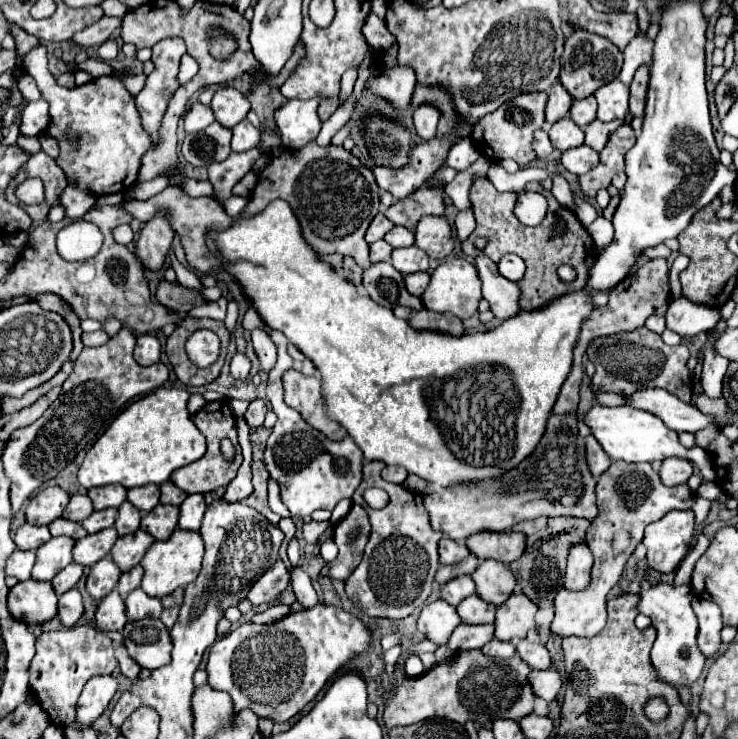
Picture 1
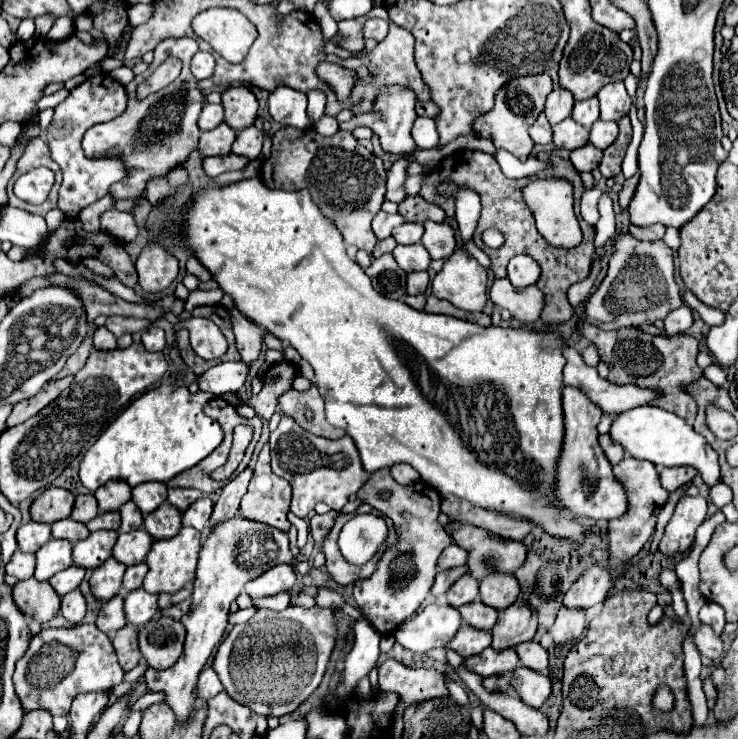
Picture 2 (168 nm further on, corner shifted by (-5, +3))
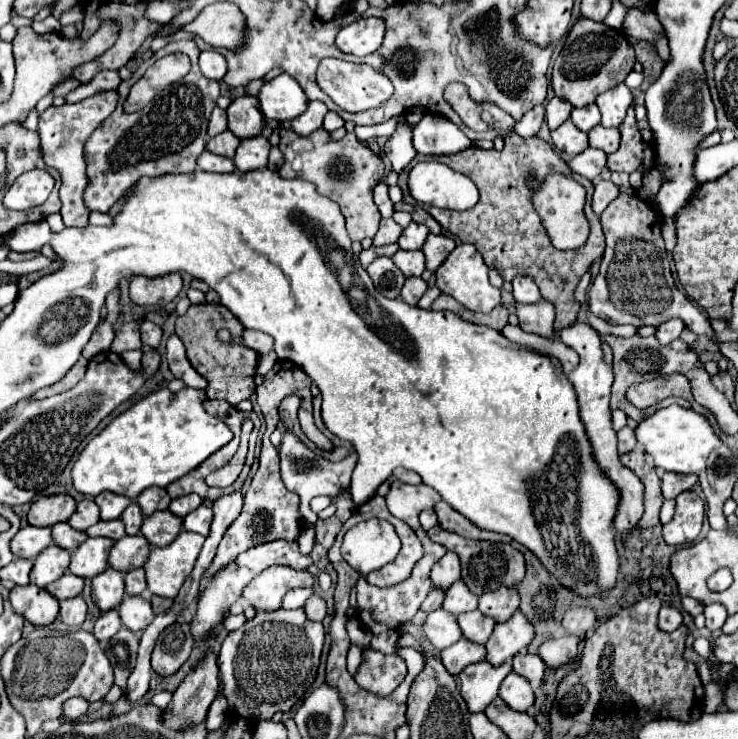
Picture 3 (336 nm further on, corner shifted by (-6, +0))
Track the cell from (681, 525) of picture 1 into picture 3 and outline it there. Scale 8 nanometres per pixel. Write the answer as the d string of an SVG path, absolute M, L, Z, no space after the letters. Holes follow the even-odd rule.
M685 491L677 497L673 519L663 525L663 539L667 545L693 543L701 531L705 519L705 505L697 493Z

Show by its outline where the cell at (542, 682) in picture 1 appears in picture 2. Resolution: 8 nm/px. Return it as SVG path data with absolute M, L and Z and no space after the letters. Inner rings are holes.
M524 666L514 668L510 684L518 692L520 700L532 708L540 708L552 690L552 682L548 676L542 676Z

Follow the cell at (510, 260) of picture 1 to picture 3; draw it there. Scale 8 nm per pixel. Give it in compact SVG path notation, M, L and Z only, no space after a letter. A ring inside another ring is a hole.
M517 275L513 279L513 297L519 303L535 303L535 301L539 301L541 295L539 295L539 289L537 289L533 277Z

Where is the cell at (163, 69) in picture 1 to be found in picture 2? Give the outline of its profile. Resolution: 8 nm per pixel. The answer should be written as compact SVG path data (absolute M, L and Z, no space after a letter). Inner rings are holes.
M166 38L162 40L156 50L154 50L154 62L150 64L150 72L152 68L156 68L158 64L162 64L162 60L166 60L168 56L174 56L174 58L180 58L184 68L182 68L182 74L172 82L168 84L166 88L162 88L160 92L156 94L150 94L148 98L144 100L138 100L136 98L136 86L144 80L142 76L136 76L128 86L126 86L126 92L128 92L128 106L126 106L126 112L110 122L104 122L104 124L96 124L92 126L84 138L82 138L82 150L88 158L120 158L122 164L126 166L126 178L122 178L118 184L112 184L108 194L112 196L114 202L118 200L126 200L126 198L138 198L140 194L146 192L146 184L150 178L160 178L160 176L166 176L170 170L182 166L190 152L196 150L198 146L198 138L200 138L200 130L198 130L198 116L200 116L200 110L202 110L202 104L204 104L204 94L202 90L198 88L198 80L192 76L190 72L190 60L192 56L198 52L198 44L196 40L192 38Z

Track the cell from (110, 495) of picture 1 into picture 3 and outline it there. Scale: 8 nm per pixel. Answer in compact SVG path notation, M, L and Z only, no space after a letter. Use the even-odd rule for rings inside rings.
M103 491L101 495L95 497L95 503L101 509L101 519L103 521L111 521L111 519L121 517L121 511L125 511L125 507L131 505L133 501L127 499L127 497L123 497L123 495L111 493L111 491Z

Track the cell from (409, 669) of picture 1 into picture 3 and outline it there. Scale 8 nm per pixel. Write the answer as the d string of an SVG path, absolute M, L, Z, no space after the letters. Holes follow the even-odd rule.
M437 609L437 611L429 613L423 623L423 631L425 631L425 637L429 639L429 643L439 651L453 645L455 641L459 641L463 637L461 627L457 625L457 617L449 615L445 609Z

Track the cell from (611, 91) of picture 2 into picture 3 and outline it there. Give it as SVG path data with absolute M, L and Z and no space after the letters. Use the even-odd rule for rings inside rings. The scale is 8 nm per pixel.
M619 83L613 89L599 95L599 99L595 103L599 105L601 115L603 115L601 125L603 127L619 127L625 119L629 105L633 103L633 95L625 83Z

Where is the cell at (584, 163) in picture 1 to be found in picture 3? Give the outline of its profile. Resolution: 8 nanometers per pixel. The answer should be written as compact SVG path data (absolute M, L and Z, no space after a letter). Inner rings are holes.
M589 147L589 149L585 149L583 153L575 155L575 157L569 161L569 167L571 167L573 173L579 173L579 175L583 175L585 179L591 181L591 179L595 179L595 177L601 173L601 169L605 167L605 153L599 151L599 149Z

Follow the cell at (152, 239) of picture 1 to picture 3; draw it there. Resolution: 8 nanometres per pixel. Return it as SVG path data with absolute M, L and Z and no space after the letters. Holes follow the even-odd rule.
M169 273L163 277L135 275L131 279L129 297L133 303L141 307L163 307L179 295L181 285L183 281L179 273Z

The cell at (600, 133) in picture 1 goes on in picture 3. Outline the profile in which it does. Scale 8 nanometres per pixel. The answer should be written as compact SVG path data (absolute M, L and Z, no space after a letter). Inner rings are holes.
M597 125L589 131L589 145L597 147L605 153L613 153L619 149L619 131L617 129L607 129L603 125Z

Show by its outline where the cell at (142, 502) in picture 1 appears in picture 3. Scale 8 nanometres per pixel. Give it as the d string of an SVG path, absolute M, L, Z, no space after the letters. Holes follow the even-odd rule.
M147 487L147 489L137 497L137 503L139 503L143 515L151 515L153 511L167 509L169 503L171 503L171 497L169 497L167 491L161 489L161 487Z

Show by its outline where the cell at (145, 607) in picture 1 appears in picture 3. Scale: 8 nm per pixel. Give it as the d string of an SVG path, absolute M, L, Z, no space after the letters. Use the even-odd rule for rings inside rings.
M137 595L137 597L125 597L119 605L119 615L123 619L123 625L131 631L143 631L155 617L151 609L151 601Z

